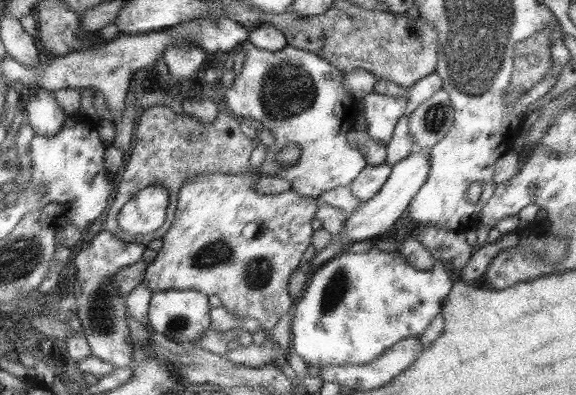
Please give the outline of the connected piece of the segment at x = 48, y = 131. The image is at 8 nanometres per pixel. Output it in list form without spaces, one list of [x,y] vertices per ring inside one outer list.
[[[34,88],[26,91],[22,105],[25,121],[37,138],[55,137],[66,120],[67,114],[49,90]]]

